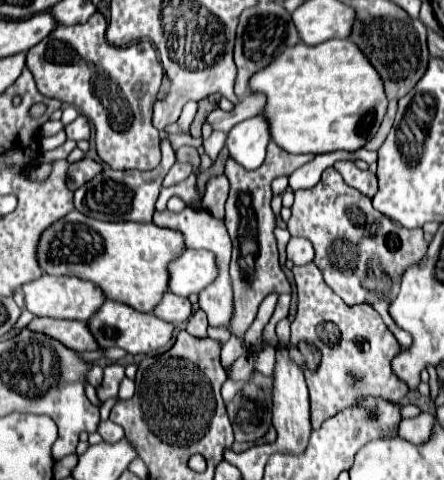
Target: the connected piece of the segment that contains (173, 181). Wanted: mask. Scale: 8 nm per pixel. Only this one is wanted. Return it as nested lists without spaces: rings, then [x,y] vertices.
[[[175,163],[174,167],[168,171],[168,175],[164,177],[164,187],[172,187],[172,185],[178,185],[180,181],[184,181],[188,175],[192,173],[192,165],[188,165],[188,163]]]

